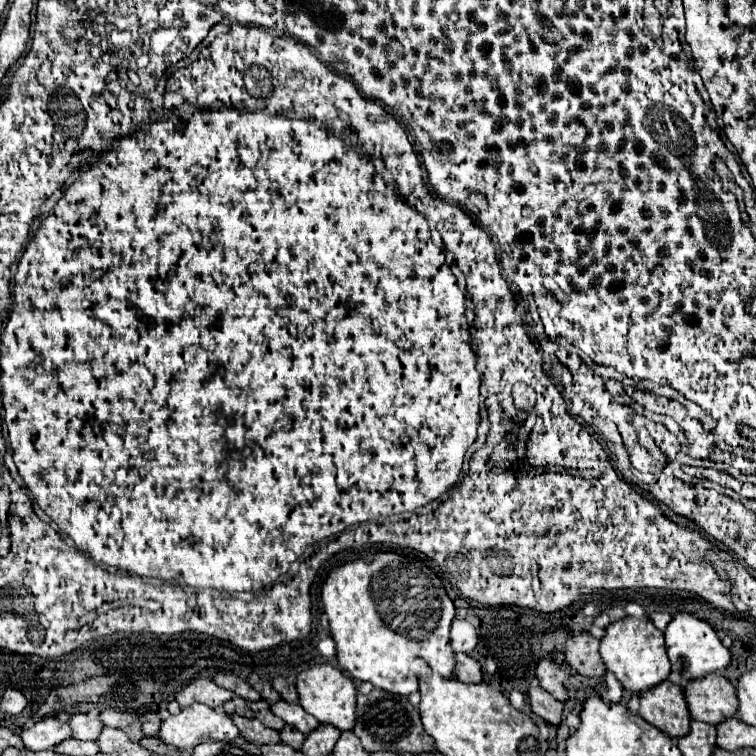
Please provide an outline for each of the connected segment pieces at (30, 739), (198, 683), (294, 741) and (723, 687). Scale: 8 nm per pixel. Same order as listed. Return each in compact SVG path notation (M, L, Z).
M56 716L44 718L36 722L36 726L24 728L20 732L20 738L28 750L54 750L54 746L58 746L70 736L72 736L72 730L68 722L62 722Z
M200 678L200 680L194 680L192 684L184 686L178 694L176 694L176 700L182 708L190 706L190 704L206 704L206 706L212 706L212 708L218 708L222 706L224 702L232 700L234 694L216 686L212 680L206 680L206 678Z
M286 726L286 728L280 732L280 738L282 738L284 744L288 744L288 746L300 750L306 736L304 736L300 730L296 730L296 728L292 728L292 726Z
M712 674L706 680L696 680L696 684L686 684L684 694L692 720L716 726L738 712L736 688L722 674Z

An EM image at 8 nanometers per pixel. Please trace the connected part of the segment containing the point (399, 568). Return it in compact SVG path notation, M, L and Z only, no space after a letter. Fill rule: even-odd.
M380 552L372 562L342 564L328 574L322 586L322 602L330 618L338 666L350 678L370 682L392 694L410 696L418 692L418 678L410 672L410 662L416 658L422 658L446 678L454 676L456 658L450 648L450 624L456 608L440 578L420 560Z

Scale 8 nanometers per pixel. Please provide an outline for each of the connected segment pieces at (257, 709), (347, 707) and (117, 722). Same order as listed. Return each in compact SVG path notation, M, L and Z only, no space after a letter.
M260 700L260 702L250 702L250 708L252 708L252 712L256 714L256 718L262 722L262 724L266 724L268 728L274 728L274 730L282 730L286 724L284 724L284 720L280 720L278 716L274 716L272 714L272 710L270 710L270 704L266 702L266 700Z
M320 664L302 672L296 680L296 688L300 694L302 708L312 714L320 724L330 724L338 730L352 730L356 724L356 686L354 682L342 674L342 670Z
M104 710L100 714L100 720L104 726L110 728L120 728L132 736L134 742L140 742L144 738L142 734L142 722L136 714L126 714L126 712L116 712L116 710Z

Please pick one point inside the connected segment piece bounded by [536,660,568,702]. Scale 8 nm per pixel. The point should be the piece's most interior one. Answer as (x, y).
(545, 671)

